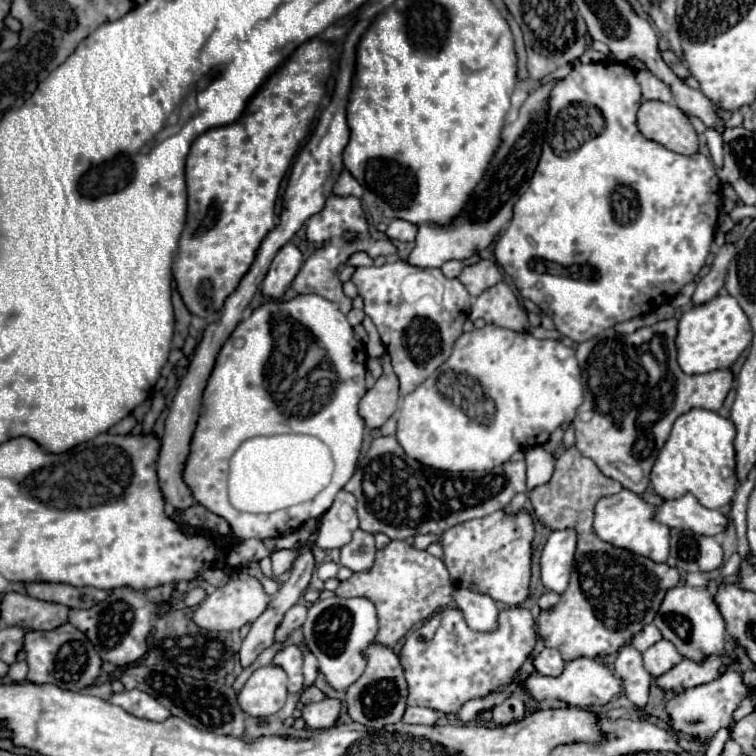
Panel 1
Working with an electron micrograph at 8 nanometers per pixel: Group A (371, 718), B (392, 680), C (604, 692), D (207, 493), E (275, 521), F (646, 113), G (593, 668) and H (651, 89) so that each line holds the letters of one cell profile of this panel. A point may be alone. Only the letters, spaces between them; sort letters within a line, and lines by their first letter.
A B
C G
D E
F
H

